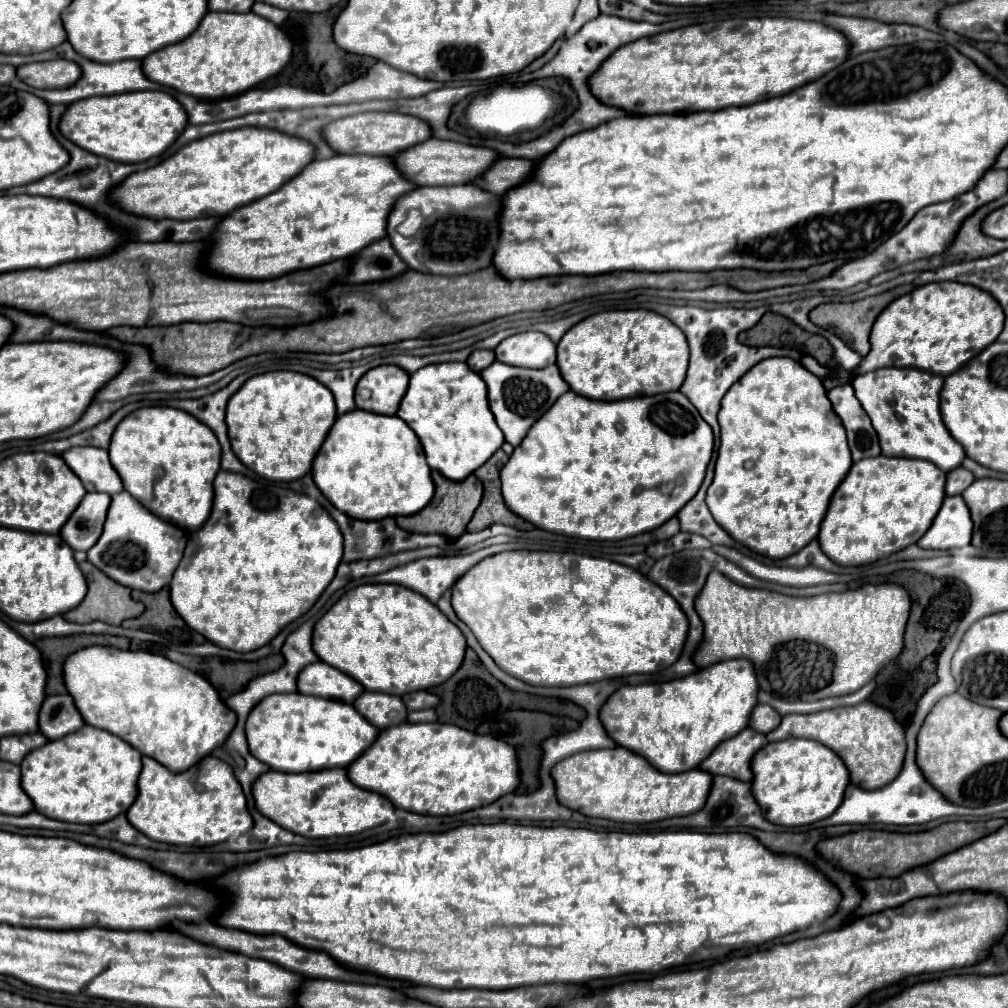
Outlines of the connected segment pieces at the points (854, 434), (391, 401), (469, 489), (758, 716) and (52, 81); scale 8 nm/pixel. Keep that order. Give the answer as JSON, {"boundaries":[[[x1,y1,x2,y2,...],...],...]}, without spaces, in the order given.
{"boundaries":[[[842,384,830,390,828,394,834,412,840,416,846,432,848,432,848,444,852,452,852,460,858,462,862,458,880,456,878,436,870,424,868,414,864,412,860,400,854,394,854,388,850,384]],[[398,366,372,368,356,386,356,406,368,412,394,416,406,394,408,380,410,376]],[[432,472,432,480,436,484,436,492,434,492,434,498,430,500,430,504,420,514,400,516,400,518,396,518,396,522,400,528,406,528,410,532,434,532,434,534,442,534,448,538,458,538,466,532,466,524,470,522,474,510,480,504,482,482,474,474,468,476,466,480,454,482,454,480,444,478,440,472]],[[758,704,752,712,752,718,750,718,750,728,754,728,756,732,762,732,762,734,768,734,772,732,774,728,778,728,778,724,782,722,782,716,768,704]],[[46,60,18,68,18,76,34,88,66,88,82,76,82,68,70,60]]]}

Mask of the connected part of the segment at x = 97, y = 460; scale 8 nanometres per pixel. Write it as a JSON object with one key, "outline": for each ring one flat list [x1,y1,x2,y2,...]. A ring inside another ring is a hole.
{"outline":[[70,448,62,454,68,468,82,480,88,492,106,492,110,496,124,490,122,480,102,448]]}

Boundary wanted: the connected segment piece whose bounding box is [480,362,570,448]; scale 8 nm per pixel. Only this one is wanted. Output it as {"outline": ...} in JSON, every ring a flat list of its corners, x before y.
{"outline":[[494,362,480,376,484,378,484,382,488,386,490,410,494,414,500,430,504,432,506,442,510,442,514,448,522,442,522,438,532,428,532,424,538,418,542,418,562,394,566,394,570,390,570,386,562,378,556,364,542,368,542,370,532,370,532,368,516,368,516,366,508,366,502,362]]}

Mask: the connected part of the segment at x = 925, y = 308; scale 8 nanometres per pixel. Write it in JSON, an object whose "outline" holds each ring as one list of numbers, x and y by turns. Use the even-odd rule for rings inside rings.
{"outline":[[932,282,900,296,874,322,872,350,850,374,860,376,884,366,908,366,948,376,990,346,1004,328,1000,304,984,290,960,282]]}

